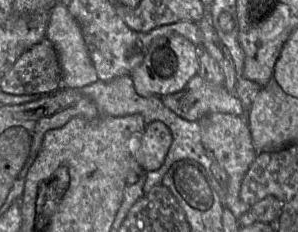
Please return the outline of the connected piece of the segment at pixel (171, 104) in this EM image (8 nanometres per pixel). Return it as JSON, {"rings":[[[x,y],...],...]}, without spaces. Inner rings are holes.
{"rings":[[[199,74],[192,77],[180,92],[158,97],[167,108],[188,121],[198,122],[206,114],[215,112],[246,115],[242,102],[224,85],[210,84]]]}

